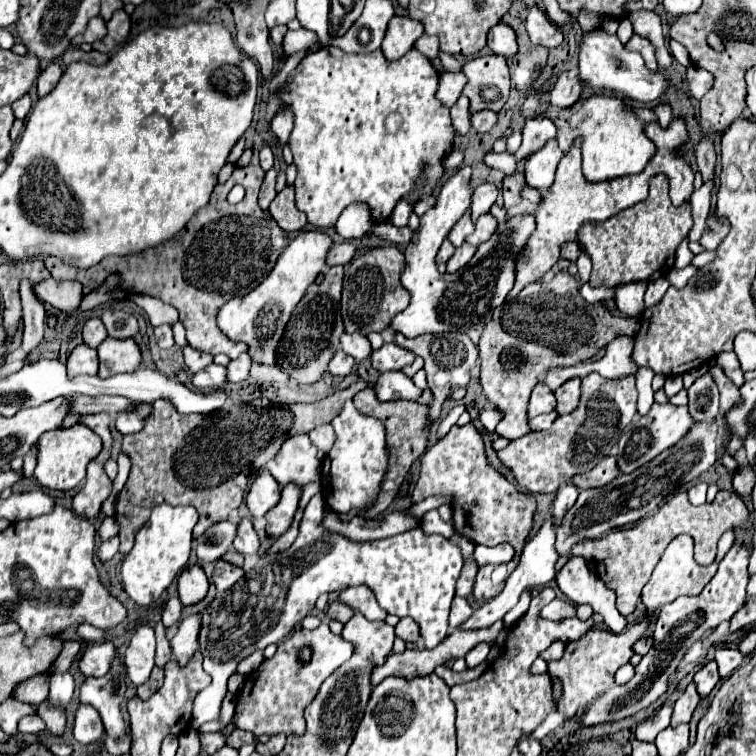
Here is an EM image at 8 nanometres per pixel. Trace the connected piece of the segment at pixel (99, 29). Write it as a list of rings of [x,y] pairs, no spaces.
[[[94,17],[94,19],[90,19],[88,29],[84,31],[84,35],[78,35],[76,39],[72,39],[72,43],[74,43],[74,45],[80,45],[82,41],[94,43],[94,41],[104,39],[104,37],[106,37],[106,21],[104,21],[102,17]]]

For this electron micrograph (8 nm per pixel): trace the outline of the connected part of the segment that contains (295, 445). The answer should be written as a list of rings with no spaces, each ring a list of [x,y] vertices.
[[[296,435],[286,439],[280,453],[268,461],[266,467],[280,485],[306,485],[320,481],[322,465],[316,453],[318,449],[312,445],[308,435]]]

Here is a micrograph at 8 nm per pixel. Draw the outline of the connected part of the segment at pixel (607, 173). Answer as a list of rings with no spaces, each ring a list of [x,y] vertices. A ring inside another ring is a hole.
[[[532,93],[528,95],[528,99],[524,101],[522,105],[522,115],[524,117],[538,117],[538,115],[544,115],[544,117],[550,117],[556,127],[558,127],[558,143],[560,143],[560,149],[562,151],[568,151],[572,141],[580,135],[584,137],[584,143],[582,143],[582,171],[584,171],[584,177],[588,181],[606,181],[606,179],[614,179],[614,177],[622,177],[622,175],[634,175],[634,173],[640,173],[648,159],[654,155],[656,147],[654,143],[644,135],[644,123],[640,119],[636,119],[632,113],[628,113],[624,109],[624,103],[612,95],[592,95],[584,101],[578,101],[576,105],[568,107],[568,109],[558,109],[558,107],[552,107],[548,103],[548,97],[546,95],[540,95],[540,93]]]

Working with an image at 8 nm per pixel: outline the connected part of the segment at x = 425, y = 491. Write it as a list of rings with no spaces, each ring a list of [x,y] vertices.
[[[472,423],[454,425],[450,433],[442,437],[434,447],[430,447],[422,457],[422,469],[412,493],[412,503],[428,499],[430,495],[450,495],[456,533],[488,547],[494,547],[498,543],[510,543],[514,547],[516,553],[510,563],[488,564],[478,569],[472,597],[476,601],[488,601],[496,597],[506,585],[508,575],[518,565],[522,547],[528,539],[528,533],[532,531],[536,511],[534,495],[520,493],[514,483],[510,483],[500,471],[490,467],[484,449],[484,439]]]

